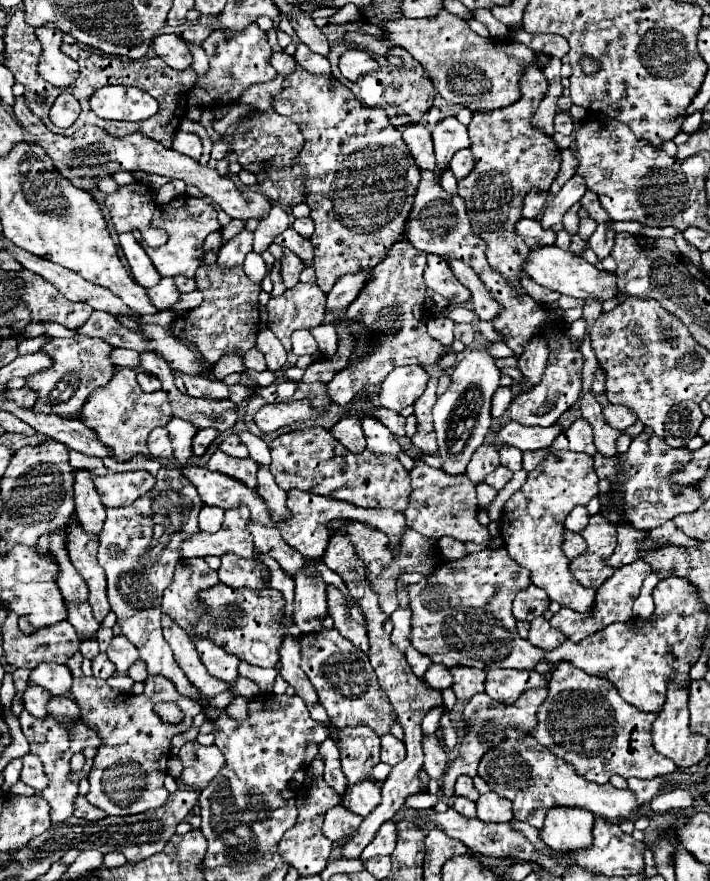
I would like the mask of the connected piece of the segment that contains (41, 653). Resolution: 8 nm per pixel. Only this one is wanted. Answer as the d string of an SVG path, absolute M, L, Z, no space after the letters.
M12 612L8 614L4 626L4 658L8 664L12 664L14 668L36 668L40 662L56 662L56 664L66 664L66 660L80 648L80 638L74 630L74 626L68 620L62 620L54 626L46 626L46 628L38 628L32 634L24 634L14 622L12 622Z

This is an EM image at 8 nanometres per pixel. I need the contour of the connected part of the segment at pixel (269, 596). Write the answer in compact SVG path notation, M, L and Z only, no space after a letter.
M218 584L204 590L200 598L208 606L208 616L198 624L198 634L208 634L222 646L254 666L274 668L278 662L278 642L282 642L282 630L278 630L278 614L284 614L284 598L274 588L248 590L248 588L228 588Z

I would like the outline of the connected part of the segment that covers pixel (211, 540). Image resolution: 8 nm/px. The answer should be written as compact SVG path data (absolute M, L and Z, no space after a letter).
M242 506L238 510L228 510L222 522L222 528L218 532L206 534L194 534L194 538L186 540L182 546L182 558L204 558L204 556L224 556L224 554L236 554L250 560L258 560L258 554L254 552L252 534L248 532L248 510Z

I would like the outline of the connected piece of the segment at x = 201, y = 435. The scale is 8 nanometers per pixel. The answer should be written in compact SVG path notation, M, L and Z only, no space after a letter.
M212 428L198 430L198 432L196 432L196 436L192 438L192 452L194 452L196 456L202 456L202 454L206 452L208 444L210 444L216 436L218 436L218 432L216 432L216 430L212 430Z

